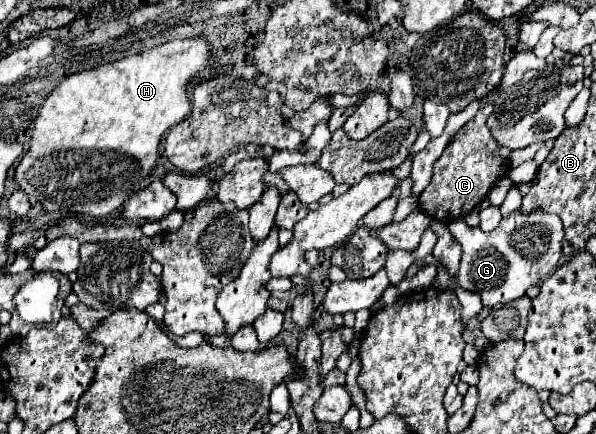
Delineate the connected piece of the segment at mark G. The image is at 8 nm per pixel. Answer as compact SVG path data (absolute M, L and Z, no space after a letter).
M542 208L530 214L522 214L520 210L516 210L502 218L492 232L470 228L462 218L452 220L448 228L452 236L462 244L458 286L470 292L478 292L486 308L524 296L530 286L538 284L556 270L562 256L562 220Z

